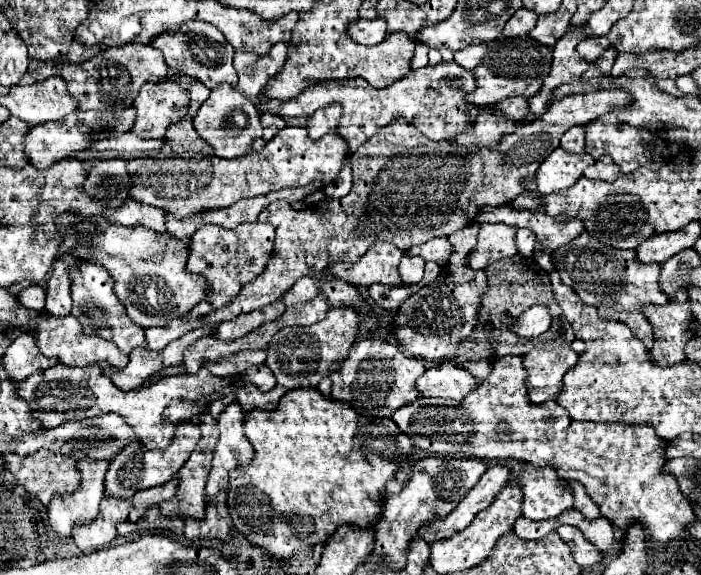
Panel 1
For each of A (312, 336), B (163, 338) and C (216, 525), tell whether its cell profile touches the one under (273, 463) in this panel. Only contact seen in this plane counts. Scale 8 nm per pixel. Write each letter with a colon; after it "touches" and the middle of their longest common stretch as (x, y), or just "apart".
A: touches (297, 388)
B: apart
C: touches (228, 509)

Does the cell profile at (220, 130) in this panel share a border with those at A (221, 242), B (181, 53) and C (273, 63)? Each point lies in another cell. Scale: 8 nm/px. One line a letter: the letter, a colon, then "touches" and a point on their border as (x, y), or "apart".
A: apart
B: touches (224, 82)
C: touches (243, 93)

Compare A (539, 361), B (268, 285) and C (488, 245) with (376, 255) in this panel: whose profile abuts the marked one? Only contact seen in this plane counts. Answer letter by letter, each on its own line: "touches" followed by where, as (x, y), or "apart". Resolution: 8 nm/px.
A: apart
B: touches (366, 251)
C: apart

